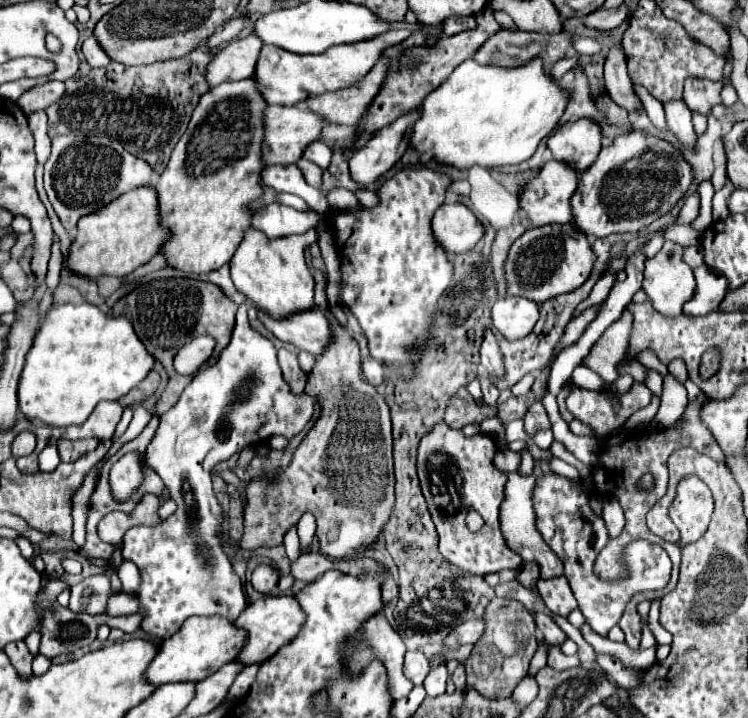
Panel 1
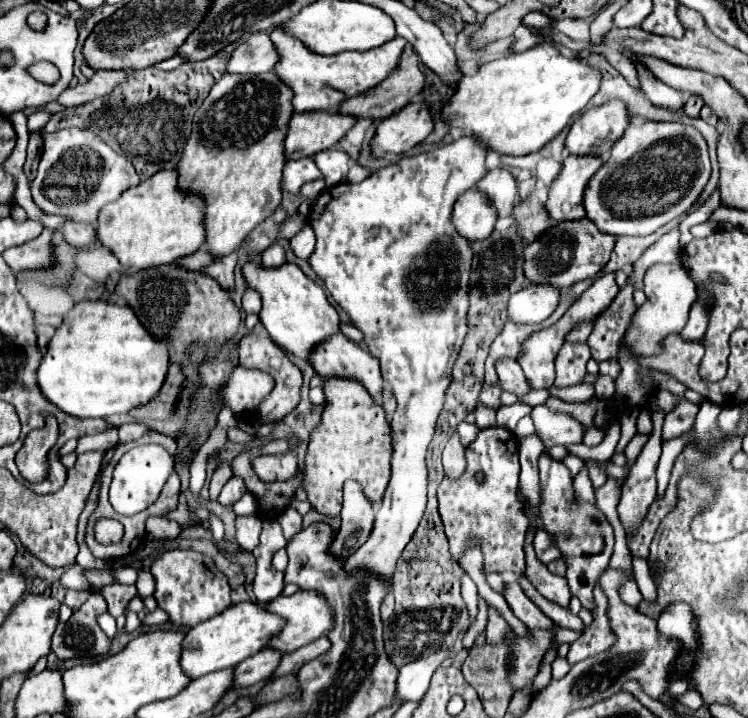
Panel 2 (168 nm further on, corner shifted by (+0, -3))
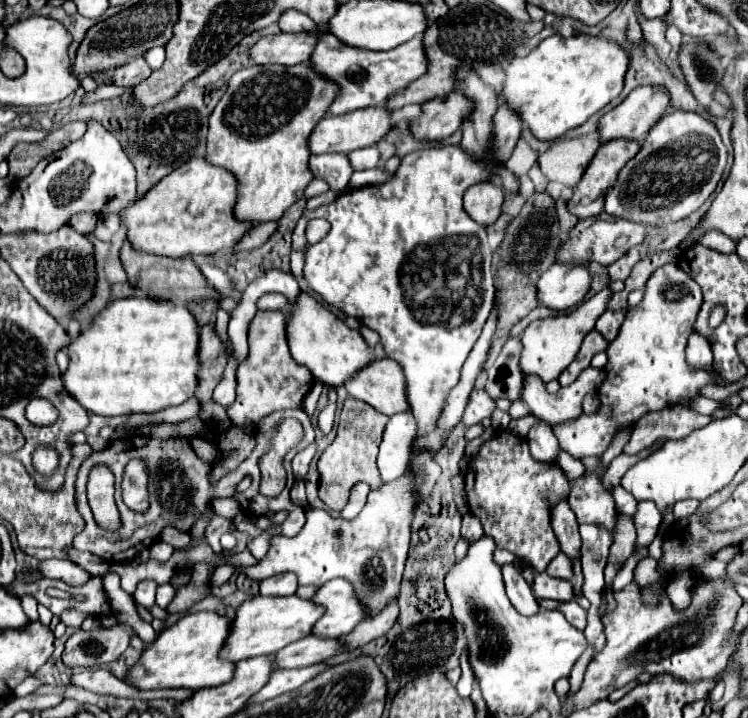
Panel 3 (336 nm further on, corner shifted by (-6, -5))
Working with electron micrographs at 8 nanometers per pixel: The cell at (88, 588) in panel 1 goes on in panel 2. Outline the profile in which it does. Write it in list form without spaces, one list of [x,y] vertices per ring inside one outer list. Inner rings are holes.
[[[110,584],[110,586],[104,586],[102,590],[102,596],[106,598],[108,602],[108,612],[118,618],[120,614],[126,612],[128,608],[128,602],[138,596],[138,590],[136,586],[126,586],[126,584]]]

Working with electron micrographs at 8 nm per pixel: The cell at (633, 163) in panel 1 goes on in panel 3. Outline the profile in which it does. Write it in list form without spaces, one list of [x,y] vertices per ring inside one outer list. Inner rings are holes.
[[[684,110],[666,112],[650,128],[640,152],[620,170],[616,182],[608,188],[604,212],[644,226],[664,226],[684,220],[714,194],[726,158],[726,146],[710,120]]]

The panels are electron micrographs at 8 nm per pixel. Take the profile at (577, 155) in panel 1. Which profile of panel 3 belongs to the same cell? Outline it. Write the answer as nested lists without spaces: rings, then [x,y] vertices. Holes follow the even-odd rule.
[[[662,86],[636,88],[600,118],[596,132],[604,142],[616,138],[642,142],[652,124],[656,124],[668,108],[670,98]]]

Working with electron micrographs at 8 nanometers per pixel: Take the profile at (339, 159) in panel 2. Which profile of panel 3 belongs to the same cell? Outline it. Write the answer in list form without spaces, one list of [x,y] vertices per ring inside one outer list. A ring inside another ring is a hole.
[[[366,146],[362,150],[352,150],[346,154],[348,160],[352,162],[354,170],[368,170],[368,168],[376,168],[380,162],[380,154],[376,146]]]

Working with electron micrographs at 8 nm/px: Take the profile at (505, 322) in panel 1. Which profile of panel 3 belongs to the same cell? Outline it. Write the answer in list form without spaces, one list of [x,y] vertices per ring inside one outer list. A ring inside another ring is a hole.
[[[554,264],[540,276],[536,288],[538,304],[560,314],[582,302],[590,290],[590,270]]]

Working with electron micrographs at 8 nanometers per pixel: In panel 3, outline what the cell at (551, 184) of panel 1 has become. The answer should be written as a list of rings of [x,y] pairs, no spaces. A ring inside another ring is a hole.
[[[612,140],[602,144],[596,154],[592,156],[592,162],[588,164],[588,170],[584,172],[584,176],[580,178],[580,182],[574,186],[574,194],[568,200],[568,212],[578,216],[578,218],[592,218],[598,216],[604,210],[604,194],[606,188],[612,184],[612,180],[616,180],[616,174],[624,168],[624,162],[628,162],[628,158],[636,156],[636,150],[640,150],[640,142],[628,142],[628,140]]]

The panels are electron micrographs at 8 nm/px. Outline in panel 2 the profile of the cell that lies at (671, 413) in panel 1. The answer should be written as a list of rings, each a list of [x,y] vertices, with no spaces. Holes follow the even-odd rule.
[[[636,434],[624,449],[624,455],[628,458],[627,469],[630,469],[639,455],[642,447],[647,442],[648,436]]]

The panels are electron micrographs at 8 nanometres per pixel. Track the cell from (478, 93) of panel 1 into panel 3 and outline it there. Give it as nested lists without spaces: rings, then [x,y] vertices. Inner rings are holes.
[[[550,36],[524,58],[514,58],[514,66],[506,68],[502,100],[518,114],[534,138],[552,142],[568,130],[584,124],[592,114],[614,100],[622,90],[626,70],[628,54],[602,36]]]

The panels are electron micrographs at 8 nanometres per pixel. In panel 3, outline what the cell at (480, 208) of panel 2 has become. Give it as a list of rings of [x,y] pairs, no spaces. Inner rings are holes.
[[[480,182],[470,186],[464,194],[464,210],[468,216],[478,222],[480,226],[490,226],[502,214],[504,202],[504,188],[494,182]]]

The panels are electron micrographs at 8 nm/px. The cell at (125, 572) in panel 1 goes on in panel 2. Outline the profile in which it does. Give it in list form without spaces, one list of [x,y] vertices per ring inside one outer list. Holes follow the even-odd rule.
[[[148,570],[140,572],[138,582],[136,582],[136,588],[138,588],[138,594],[140,594],[142,598],[152,596],[152,594],[154,594],[154,576],[150,576]]]

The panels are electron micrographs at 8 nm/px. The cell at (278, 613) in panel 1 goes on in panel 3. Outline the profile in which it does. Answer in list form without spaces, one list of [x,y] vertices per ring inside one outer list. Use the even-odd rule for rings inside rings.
[[[340,578],[320,586],[312,596],[312,602],[324,608],[324,616],[312,628],[312,636],[318,638],[338,638],[348,634],[364,618],[364,610],[356,602],[352,586]]]

